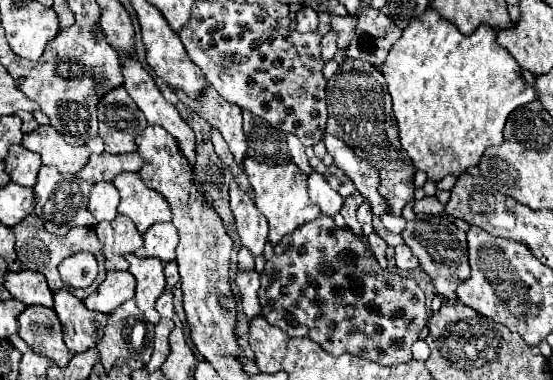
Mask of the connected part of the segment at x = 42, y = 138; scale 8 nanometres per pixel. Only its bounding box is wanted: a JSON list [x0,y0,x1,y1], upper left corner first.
[22,126,104,174]

